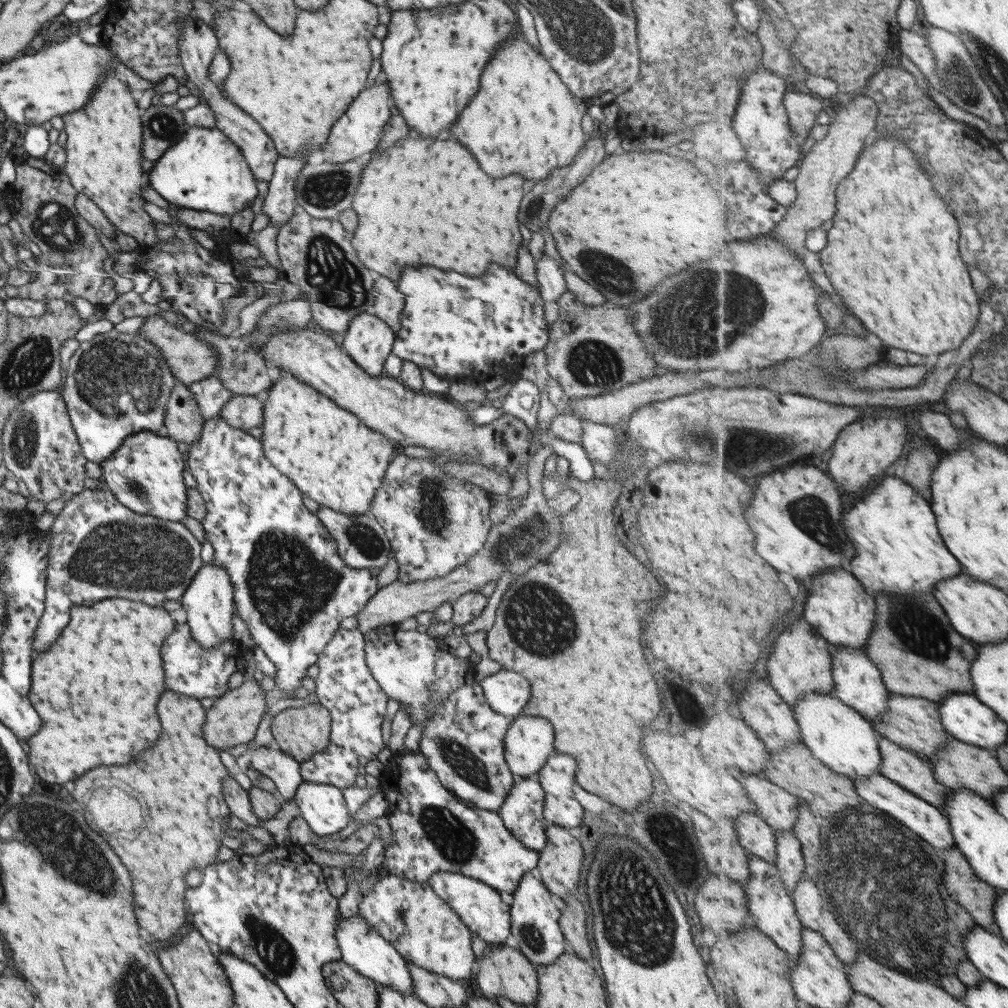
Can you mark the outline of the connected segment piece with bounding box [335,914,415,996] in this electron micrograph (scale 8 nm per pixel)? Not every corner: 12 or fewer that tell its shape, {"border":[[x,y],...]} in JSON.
{"border":[[339,914],[341,961],[376,986],[414,994],[404,958],[355,914]]}

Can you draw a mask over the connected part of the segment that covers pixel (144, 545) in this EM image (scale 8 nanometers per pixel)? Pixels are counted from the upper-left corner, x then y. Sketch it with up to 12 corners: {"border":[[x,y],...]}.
{"border":[[84,489],[51,524],[32,656],[71,606],[161,607],[202,568],[181,523]]}

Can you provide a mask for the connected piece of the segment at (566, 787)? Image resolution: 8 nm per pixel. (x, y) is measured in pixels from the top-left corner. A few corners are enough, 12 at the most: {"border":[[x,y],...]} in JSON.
{"border":[[551,754],[539,768],[543,816],[565,829],[581,824],[573,797],[577,763]]}

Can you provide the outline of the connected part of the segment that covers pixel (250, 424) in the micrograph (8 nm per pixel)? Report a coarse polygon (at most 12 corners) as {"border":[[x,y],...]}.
{"border":[[232,395],[219,417],[247,430],[261,424],[261,400]]}

